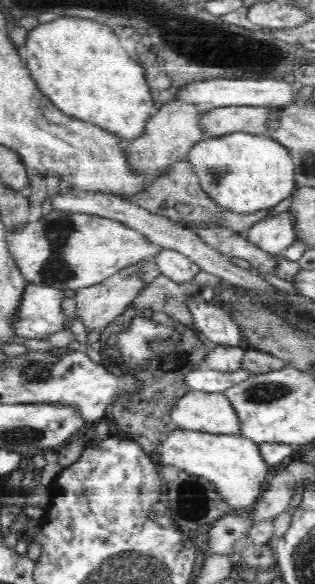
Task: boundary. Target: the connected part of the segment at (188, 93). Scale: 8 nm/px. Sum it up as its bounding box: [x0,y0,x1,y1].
[175,78,295,110]

